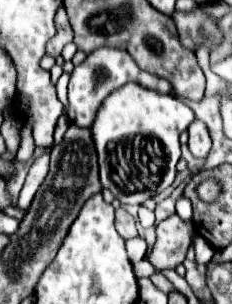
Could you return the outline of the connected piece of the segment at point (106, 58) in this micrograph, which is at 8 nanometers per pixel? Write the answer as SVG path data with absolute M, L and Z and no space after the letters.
M99 48L95 52L91 52L85 62L81 62L79 66L75 66L71 80L69 80L69 120L73 124L79 124L81 128L89 128L95 122L97 110L103 104L103 100L117 88L121 88L127 82L137 82L149 90L155 90L159 94L171 94L171 84L163 78L157 78L149 72L143 72L133 58L129 56L129 52L125 50L117 50L117 48Z

